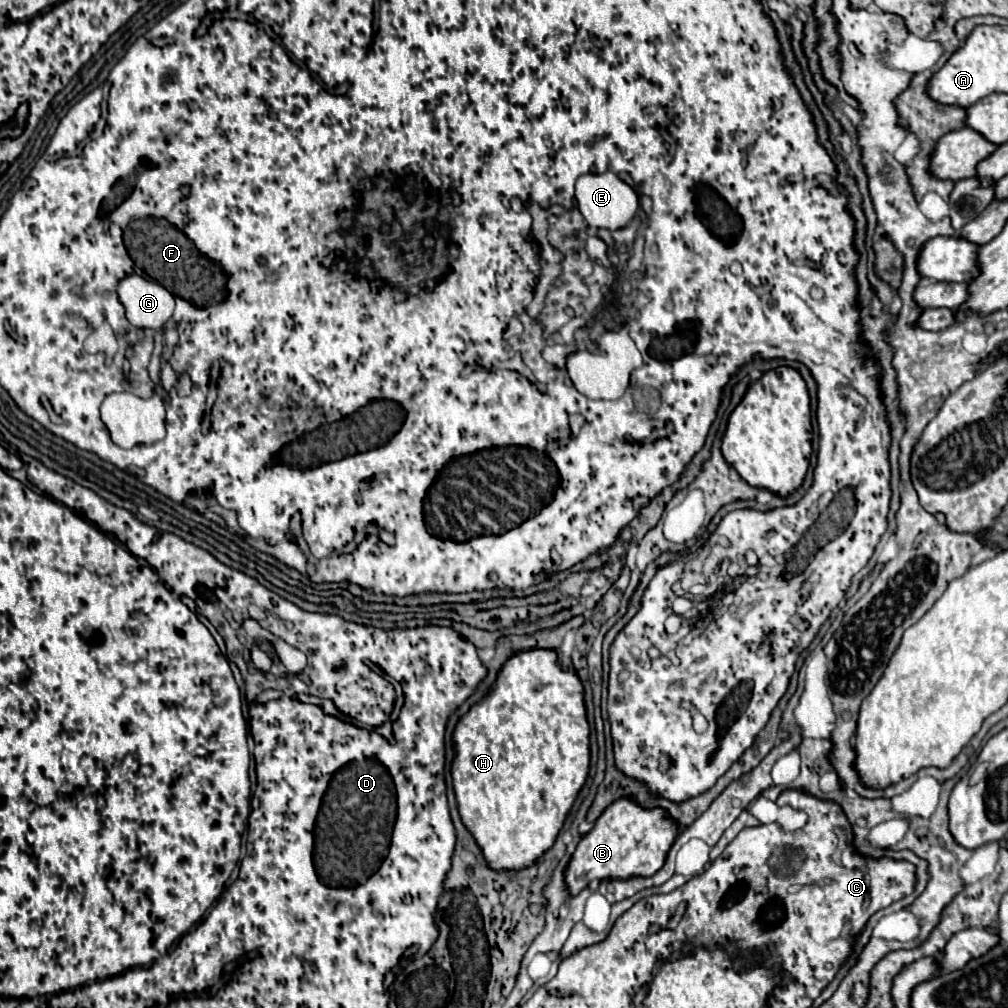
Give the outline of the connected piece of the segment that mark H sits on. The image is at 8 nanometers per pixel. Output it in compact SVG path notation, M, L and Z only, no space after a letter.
M536 649L536 651L524 651L514 655L512 659L506 661L504 669L500 671L496 685L490 695L486 695L478 705L474 705L456 725L454 729L454 745L456 745L456 759L452 763L452 779L454 779L454 791L456 791L456 801L458 801L458 811L462 817L462 823L466 829L470 829L472 837L478 841L478 847L482 849L482 855L486 857L486 863L490 869L528 869L546 853L552 849L580 789L586 783L588 771L590 771L590 743L588 743L588 721L586 721L586 707L584 707L584 689L580 679L576 677L574 671L564 671L558 653L556 651L546 651L546 649Z

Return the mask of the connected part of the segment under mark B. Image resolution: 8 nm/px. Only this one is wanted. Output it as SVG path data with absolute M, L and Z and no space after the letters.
M614 801L594 823L594 829L582 837L566 869L566 883L572 895L580 893L594 879L630 879L650 877L666 863L666 853L676 841L678 823L670 821L662 807L642 809L636 801Z

